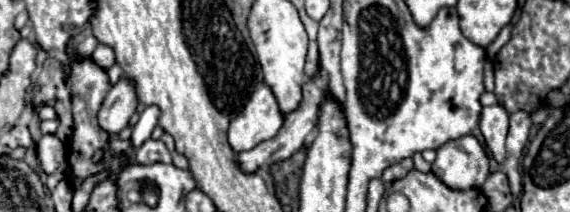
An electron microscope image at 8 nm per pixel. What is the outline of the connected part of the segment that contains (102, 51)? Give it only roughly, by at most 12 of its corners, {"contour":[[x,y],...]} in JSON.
{"contour":[[97,44],[93,60],[111,68],[115,52],[107,44]]}

